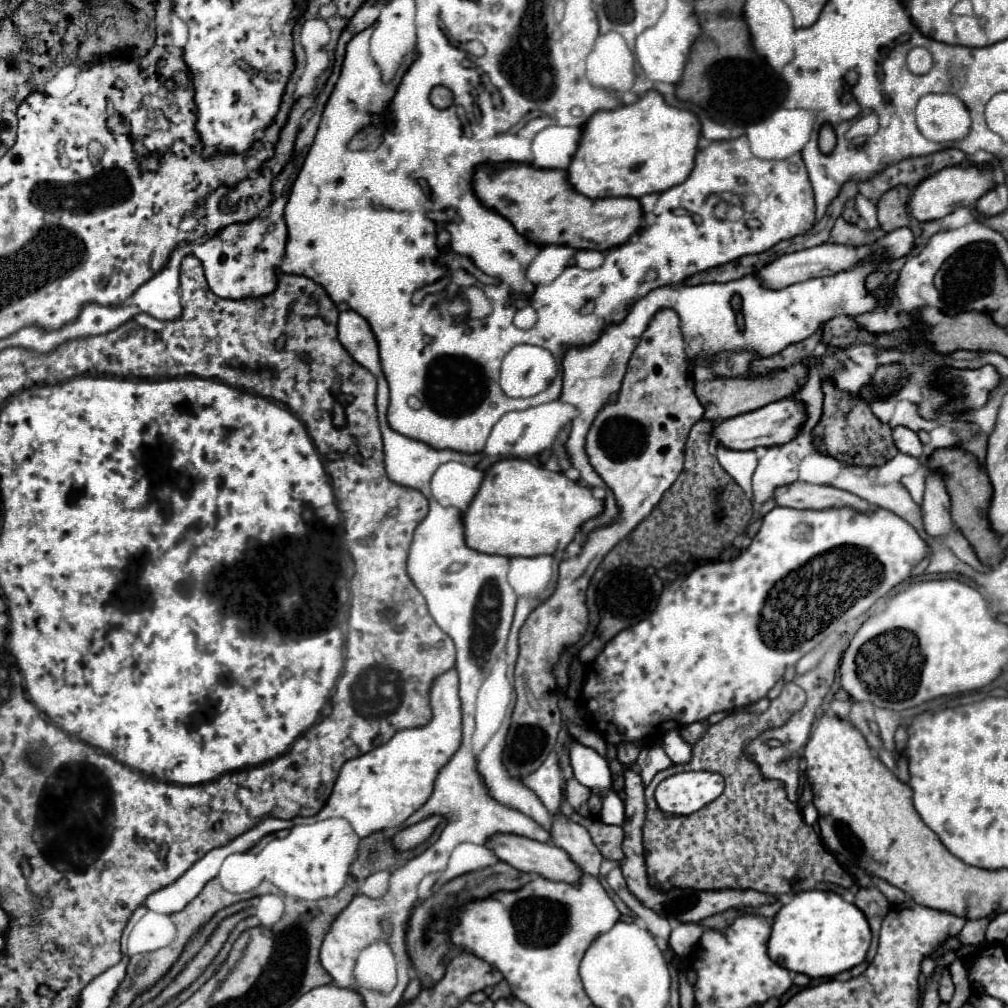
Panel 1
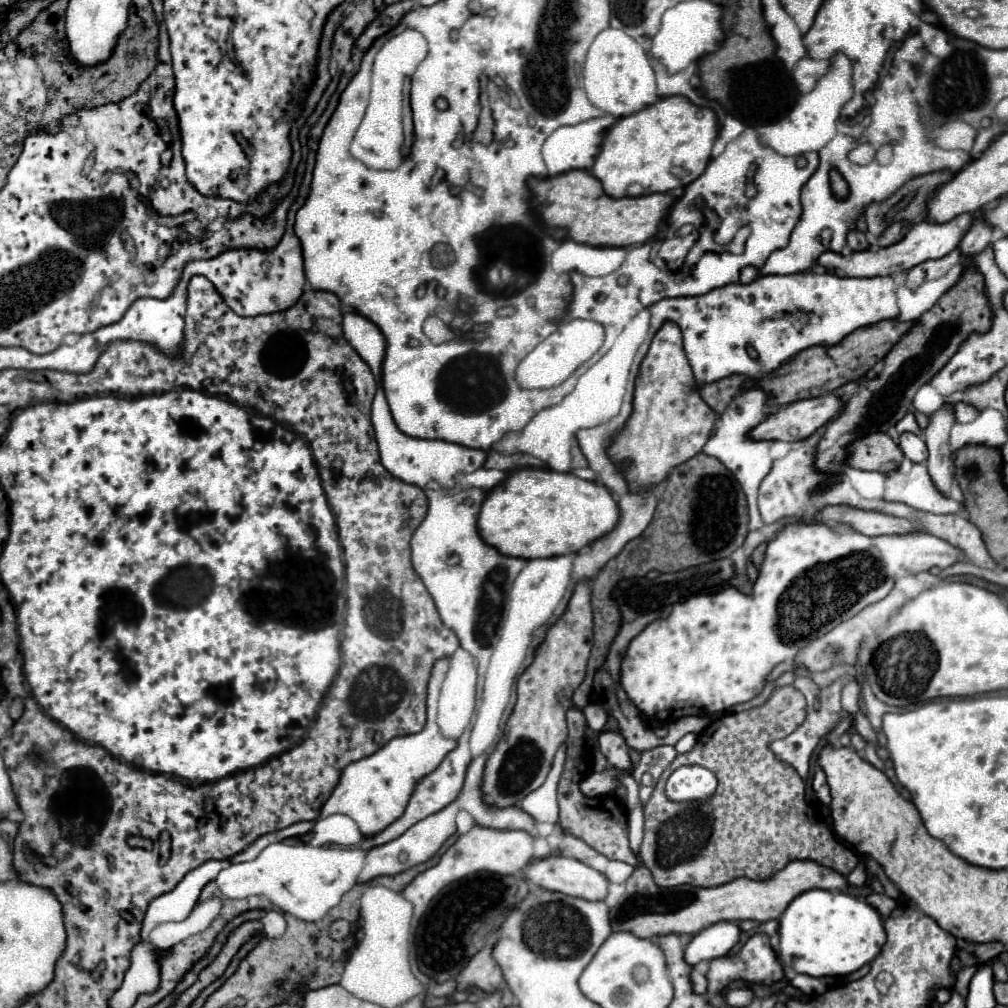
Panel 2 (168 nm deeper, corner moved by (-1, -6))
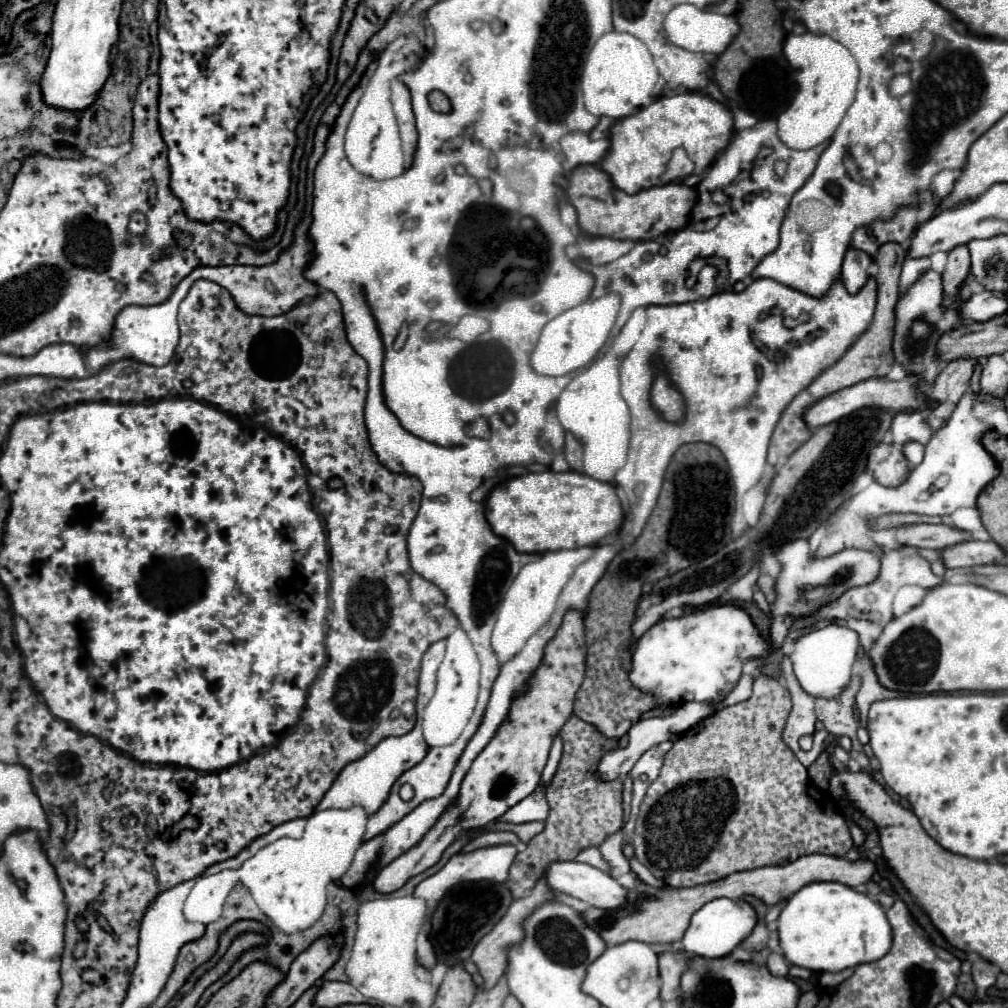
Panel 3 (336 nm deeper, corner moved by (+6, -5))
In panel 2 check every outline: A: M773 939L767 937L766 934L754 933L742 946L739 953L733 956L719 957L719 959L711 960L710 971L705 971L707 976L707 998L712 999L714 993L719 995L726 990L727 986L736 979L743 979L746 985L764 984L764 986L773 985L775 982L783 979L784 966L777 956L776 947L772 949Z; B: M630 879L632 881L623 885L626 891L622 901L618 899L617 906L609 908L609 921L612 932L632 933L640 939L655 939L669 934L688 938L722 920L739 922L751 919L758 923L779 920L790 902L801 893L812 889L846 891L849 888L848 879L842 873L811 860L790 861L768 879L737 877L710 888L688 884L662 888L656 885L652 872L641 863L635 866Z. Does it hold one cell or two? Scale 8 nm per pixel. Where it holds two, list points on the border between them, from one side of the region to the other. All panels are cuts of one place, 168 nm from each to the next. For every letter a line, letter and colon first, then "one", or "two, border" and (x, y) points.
A: one
B: one

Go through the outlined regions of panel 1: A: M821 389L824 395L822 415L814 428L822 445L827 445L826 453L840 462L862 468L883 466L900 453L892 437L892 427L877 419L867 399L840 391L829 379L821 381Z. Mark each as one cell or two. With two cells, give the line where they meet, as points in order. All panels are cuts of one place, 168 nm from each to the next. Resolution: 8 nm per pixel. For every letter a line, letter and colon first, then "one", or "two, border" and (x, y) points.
A: one

